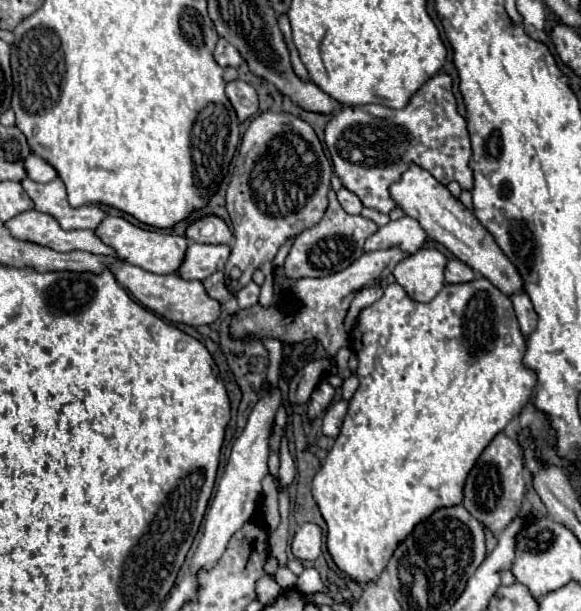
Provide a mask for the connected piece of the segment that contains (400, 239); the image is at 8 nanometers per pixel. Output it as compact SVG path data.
M403 215L397 221L389 221L387 225L379 227L367 241L365 241L365 251L379 251L379 249L389 249L389 247L399 247L405 253L415 253L425 245L425 231L421 225Z

